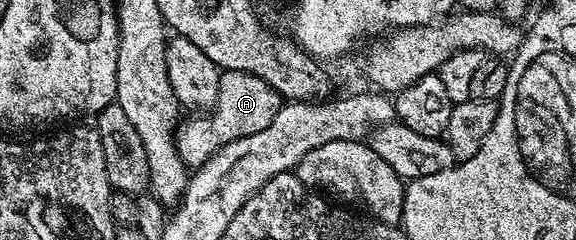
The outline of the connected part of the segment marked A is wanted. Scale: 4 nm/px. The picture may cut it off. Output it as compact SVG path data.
M222 71L217 106L209 113L198 113L180 127L180 150L187 168L203 167L221 147L245 135L268 129L272 117L284 105L283 96L274 84L252 71Z

